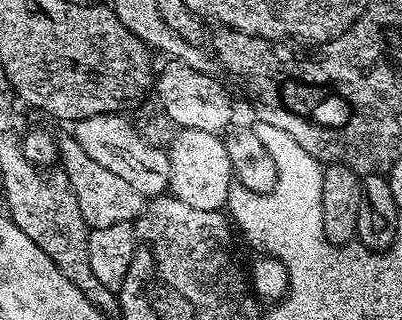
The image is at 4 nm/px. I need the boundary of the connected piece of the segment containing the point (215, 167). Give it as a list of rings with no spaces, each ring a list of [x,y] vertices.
[[[178,128],[174,141],[168,147],[170,157],[169,191],[180,202],[188,202],[188,206],[196,206],[196,210],[212,210],[217,212],[226,208],[226,200],[230,197],[232,169],[226,143],[221,135]]]

